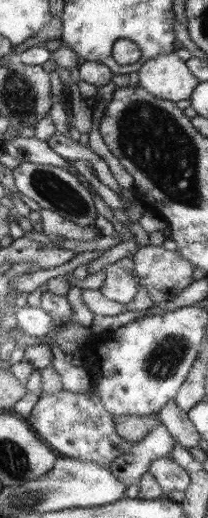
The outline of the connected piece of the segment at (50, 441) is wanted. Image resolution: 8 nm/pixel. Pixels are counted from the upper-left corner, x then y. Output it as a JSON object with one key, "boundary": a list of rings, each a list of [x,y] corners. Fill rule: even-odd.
{"boundary":[[[63,389],[59,393],[43,393],[34,407],[27,422],[58,456],[90,461],[109,468],[114,459],[134,444],[118,435],[113,425],[114,416],[105,411],[101,399],[94,391],[71,393]]]}

